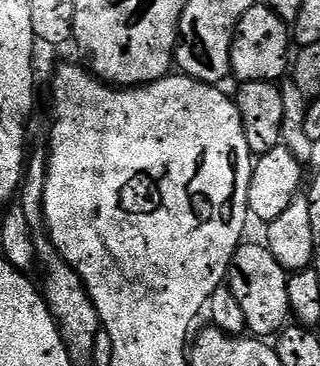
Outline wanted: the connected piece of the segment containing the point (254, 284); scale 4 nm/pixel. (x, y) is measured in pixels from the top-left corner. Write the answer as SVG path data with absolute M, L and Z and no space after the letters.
M241 244L232 257L230 288L232 294L238 299L238 303L242 303L242 315L246 315L248 324L247 332L257 339L268 339L271 338L271 333L279 334L289 324L291 303L288 281L290 273L279 265L267 244L248 244Z

